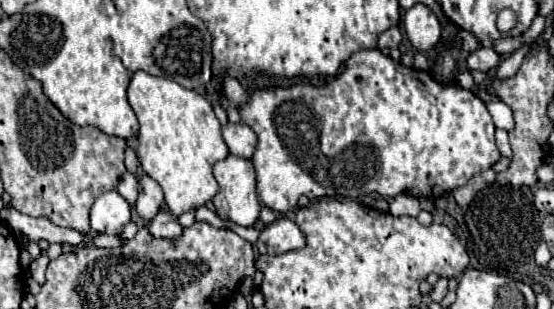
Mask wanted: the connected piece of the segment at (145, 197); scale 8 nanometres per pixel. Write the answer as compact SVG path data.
M142 176L140 178L140 196L138 196L138 202L136 202L136 212L144 218L144 220L152 220L160 208L164 204L164 192L162 192L162 186L152 180L150 176Z

